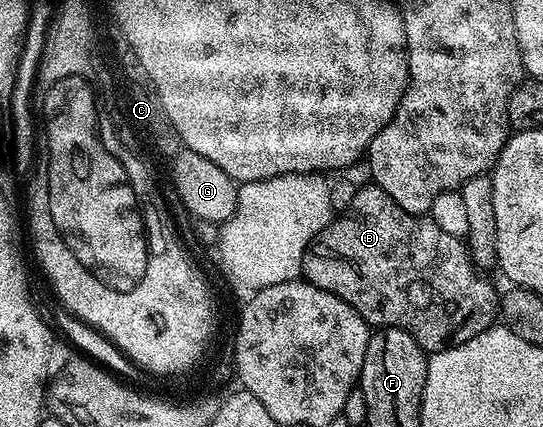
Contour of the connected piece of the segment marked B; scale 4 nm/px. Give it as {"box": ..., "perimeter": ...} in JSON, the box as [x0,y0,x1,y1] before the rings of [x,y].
{"box":[302,187,500,354],"perimeter":[[[369,187],[360,189],[351,198],[346,213],[339,220],[338,217],[331,219],[328,227],[319,236],[314,237],[314,241],[306,247],[306,253],[302,259],[302,276],[304,279],[309,284],[316,285],[320,290],[328,290],[328,294],[336,294],[336,298],[348,302],[348,306],[352,306],[352,310],[356,310],[356,314],[360,314],[360,318],[364,318],[367,324],[378,328],[399,328],[408,334],[412,334],[412,338],[416,338],[416,342],[422,347],[422,351],[427,354],[451,348],[460,342],[468,342],[468,338],[476,338],[476,334],[480,334],[484,329],[491,327],[500,312],[500,292],[499,289],[494,289],[493,282],[475,264],[467,245],[459,237],[440,230],[432,219],[414,216],[411,212],[405,212],[403,208],[396,206],[396,202],[392,202],[392,198],[388,198],[388,194],[384,194],[382,188]]]}

